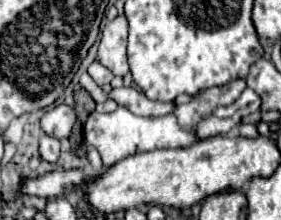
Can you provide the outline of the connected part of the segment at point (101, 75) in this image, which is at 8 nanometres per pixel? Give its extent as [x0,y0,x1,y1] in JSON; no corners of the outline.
[88,60,114,86]

